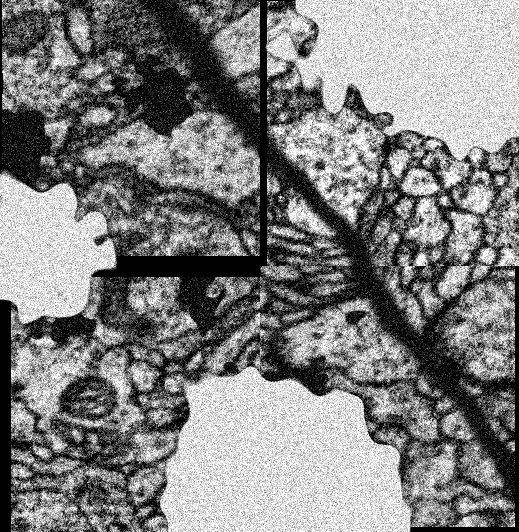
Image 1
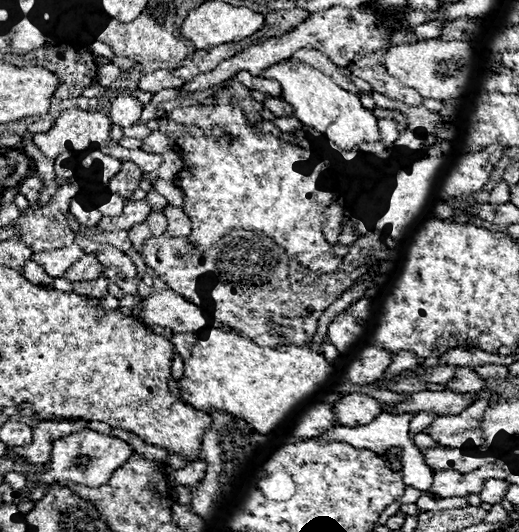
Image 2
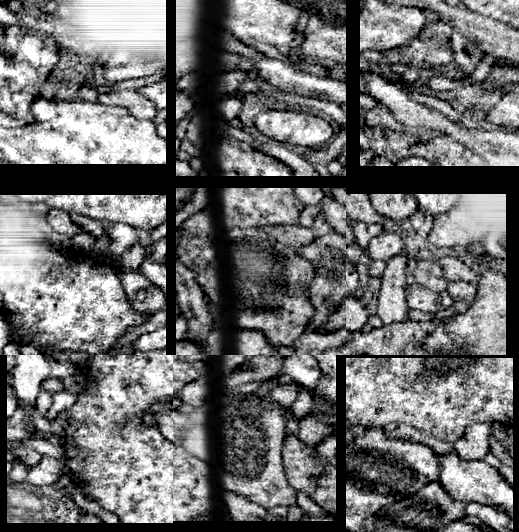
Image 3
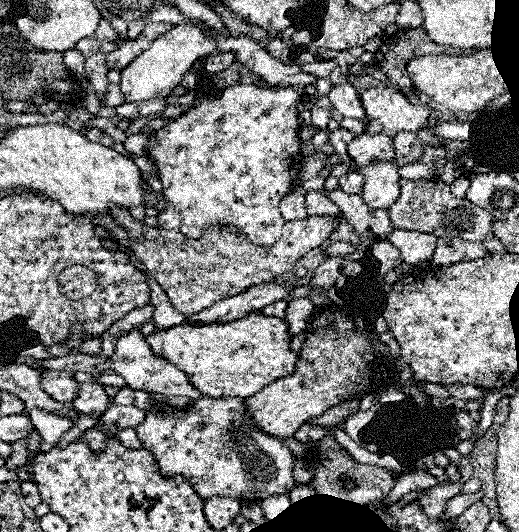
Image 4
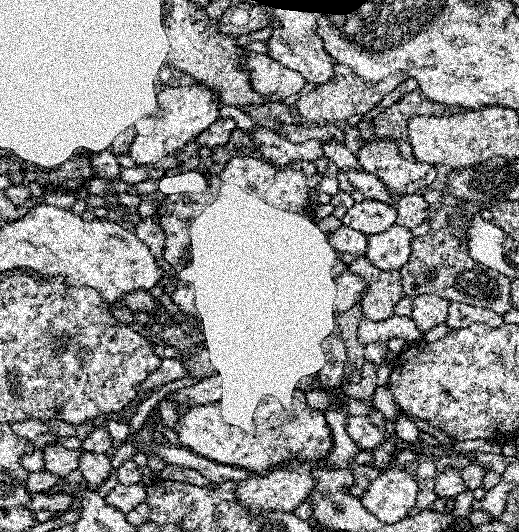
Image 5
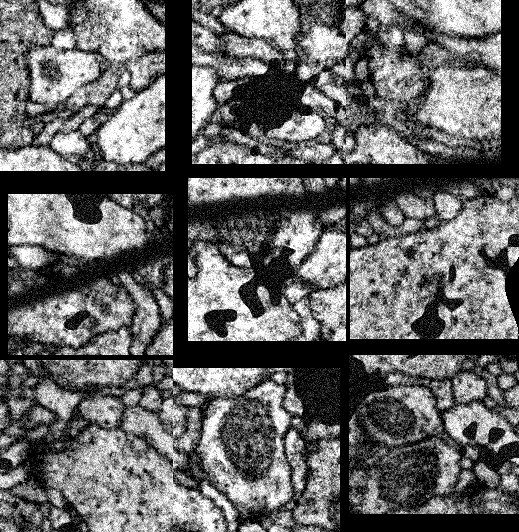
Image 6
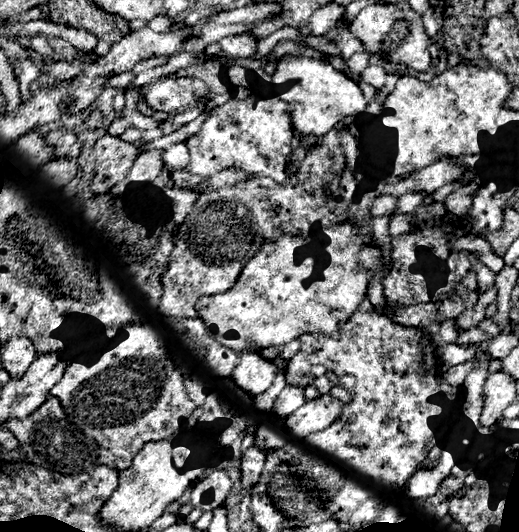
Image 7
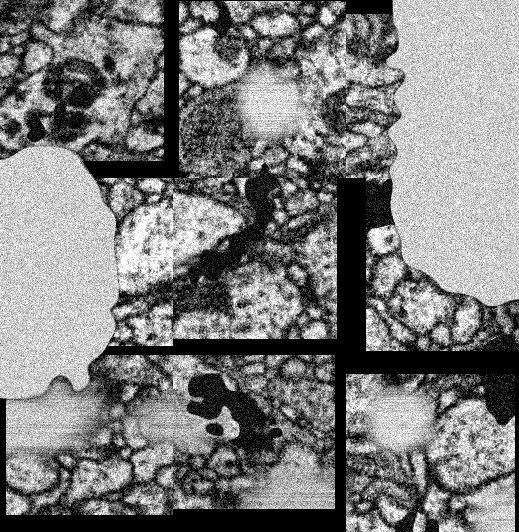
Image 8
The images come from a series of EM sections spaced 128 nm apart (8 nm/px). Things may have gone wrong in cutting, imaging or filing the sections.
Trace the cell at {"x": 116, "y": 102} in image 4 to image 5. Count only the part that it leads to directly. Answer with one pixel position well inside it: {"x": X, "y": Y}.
{"x": 130, "y": 175}

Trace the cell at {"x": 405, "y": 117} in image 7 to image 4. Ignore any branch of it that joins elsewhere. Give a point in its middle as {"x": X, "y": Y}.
{"x": 88, "y": 179}

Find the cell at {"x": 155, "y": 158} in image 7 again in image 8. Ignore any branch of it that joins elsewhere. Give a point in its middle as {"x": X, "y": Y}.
{"x": 387, "y": 271}

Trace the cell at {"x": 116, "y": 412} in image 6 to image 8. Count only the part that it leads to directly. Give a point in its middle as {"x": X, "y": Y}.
{"x": 37, "y": 55}

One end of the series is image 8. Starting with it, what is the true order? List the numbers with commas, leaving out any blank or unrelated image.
8, 1, 5, 4, 2, 6, 3, 7

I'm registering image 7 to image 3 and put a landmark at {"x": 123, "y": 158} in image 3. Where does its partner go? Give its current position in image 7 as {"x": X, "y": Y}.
{"x": 404, "y": 139}

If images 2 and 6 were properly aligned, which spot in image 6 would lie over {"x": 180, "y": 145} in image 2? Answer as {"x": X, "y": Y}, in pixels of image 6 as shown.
{"x": 316, "y": 154}

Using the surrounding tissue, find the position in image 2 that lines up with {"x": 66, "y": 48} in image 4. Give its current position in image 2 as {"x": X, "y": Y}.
{"x": 425, "y": 93}

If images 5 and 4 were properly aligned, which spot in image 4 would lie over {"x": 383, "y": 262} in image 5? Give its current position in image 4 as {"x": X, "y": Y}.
{"x": 379, "y": 197}

